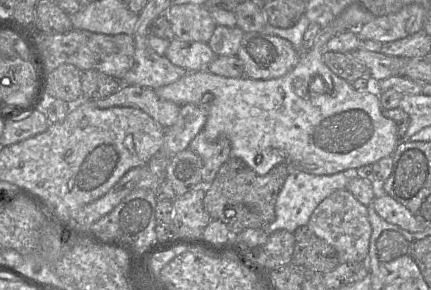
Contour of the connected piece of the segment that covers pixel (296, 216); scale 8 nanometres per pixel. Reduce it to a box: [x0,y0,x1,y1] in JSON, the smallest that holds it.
[266,171,350,234]

